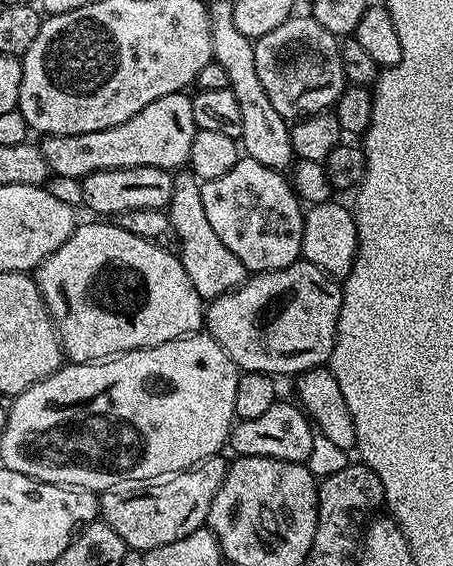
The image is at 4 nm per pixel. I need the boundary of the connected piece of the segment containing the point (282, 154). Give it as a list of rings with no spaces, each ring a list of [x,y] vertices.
[[[228,17],[211,18],[210,36],[213,62],[218,63],[227,73],[230,92],[240,105],[241,150],[246,157],[254,158],[272,170],[285,172],[285,167],[296,159],[290,140],[290,127],[288,120],[280,113],[276,113],[272,101],[268,101],[268,93],[264,93],[264,85],[260,85],[260,77],[256,77],[256,53],[253,42],[244,37],[244,33],[236,29],[236,21]]]

